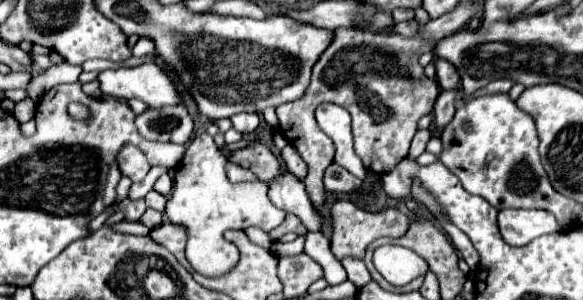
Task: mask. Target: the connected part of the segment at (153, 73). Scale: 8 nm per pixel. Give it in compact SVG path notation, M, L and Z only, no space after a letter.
M150 62L136 68L100 72L100 88L114 98L138 98L152 108L184 104L184 94L176 88L170 72Z

